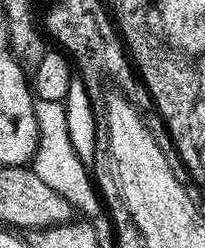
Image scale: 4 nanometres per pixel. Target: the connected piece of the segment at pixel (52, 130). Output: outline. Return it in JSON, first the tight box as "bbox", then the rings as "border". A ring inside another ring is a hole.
{"bbox":[31,100,101,218],"border":[[[37,100],[36,103],[32,105],[31,111],[35,114],[35,118],[37,119],[37,149],[35,150],[35,154],[33,155],[32,161],[31,161],[31,167],[33,169],[33,172],[35,174],[39,174],[40,180],[43,181],[43,183],[46,186],[51,186],[51,190],[55,190],[55,194],[63,194],[63,198],[67,198],[67,202],[71,202],[71,206],[81,215],[81,212],[83,215],[82,217],[85,218],[91,218],[87,216],[97,216],[101,212],[101,200],[99,197],[97,197],[97,192],[95,189],[93,189],[93,184],[91,181],[89,181],[89,173],[90,169],[86,167],[83,162],[80,161],[79,156],[77,156],[75,152],[75,148],[73,148],[71,144],[71,137],[68,134],[67,130],[67,114],[65,113],[65,105],[62,102],[43,102],[42,100]]]}

